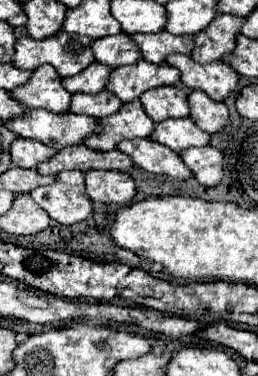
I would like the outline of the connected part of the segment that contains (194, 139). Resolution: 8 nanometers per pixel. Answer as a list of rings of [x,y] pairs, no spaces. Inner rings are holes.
[[[169,118],[159,124],[155,124],[155,130],[151,134],[151,140],[181,152],[191,146],[207,146],[209,144],[209,134],[201,132],[189,118]]]

